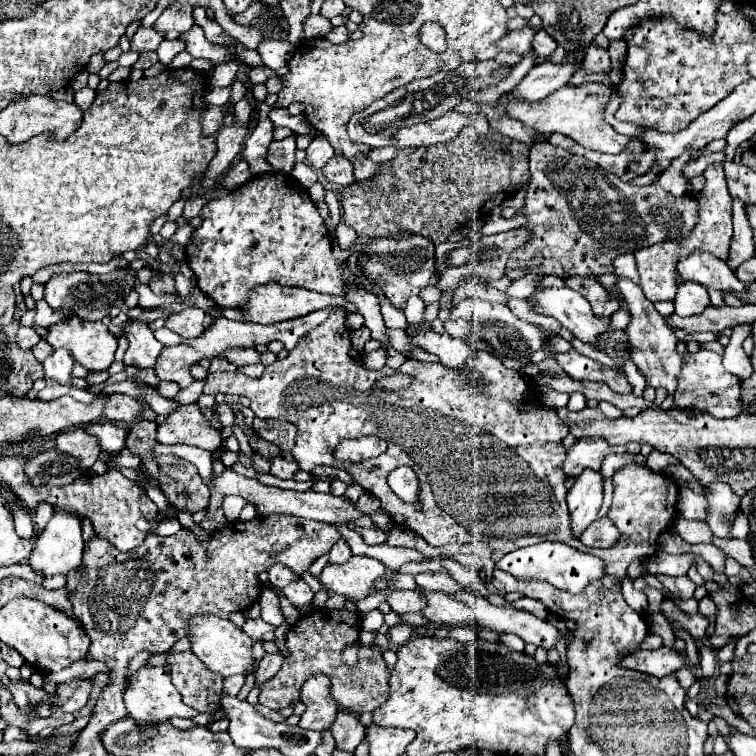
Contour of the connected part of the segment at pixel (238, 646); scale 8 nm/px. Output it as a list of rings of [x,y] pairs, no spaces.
[[[200,614],[188,620],[188,634],[186,638],[192,644],[192,652],[204,662],[208,670],[220,672],[222,676],[232,676],[232,674],[246,674],[252,670],[252,640],[248,634],[242,632],[236,624],[224,618],[216,618],[212,614]]]

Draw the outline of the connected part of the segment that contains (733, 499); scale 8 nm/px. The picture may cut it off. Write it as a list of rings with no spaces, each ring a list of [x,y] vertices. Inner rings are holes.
[[[710,484],[708,498],[708,518],[710,530],[718,538],[728,538],[728,532],[732,528],[736,510],[740,508],[740,498],[726,486],[726,484]]]

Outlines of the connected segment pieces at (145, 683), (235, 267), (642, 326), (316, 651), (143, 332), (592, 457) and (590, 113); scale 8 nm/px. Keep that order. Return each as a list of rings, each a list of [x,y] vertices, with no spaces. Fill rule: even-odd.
[[[144,664],[132,676],[128,676],[128,682],[126,682],[126,688],[124,688],[124,704],[126,704],[128,714],[140,724],[164,722],[172,716],[192,718],[192,716],[198,714],[194,708],[186,706],[180,700],[180,692],[174,688],[166,666],[148,666],[148,664]]]
[[[268,172],[268,174],[262,174],[262,176],[254,176],[250,182],[246,182],[244,186],[240,186],[238,190],[234,190],[230,196],[226,198],[220,198],[220,200],[214,200],[210,202],[208,206],[202,208],[202,216],[204,216],[204,222],[194,230],[192,234],[192,240],[190,244],[186,246],[186,260],[188,260],[188,266],[192,268],[192,272],[196,274],[198,278],[198,288],[210,296],[218,306],[222,308],[240,308],[244,304],[244,300],[248,298],[248,292],[260,284],[266,284],[266,282],[280,282],[282,286],[300,286],[300,288],[306,288],[306,290],[314,290],[314,292],[322,292],[322,294],[334,294],[334,296],[344,296],[344,278],[342,278],[342,272],[338,270],[338,264],[332,256],[332,244],[330,244],[330,236],[328,236],[328,230],[324,226],[324,220],[320,218],[318,214],[318,208],[314,206],[314,202],[308,198],[306,190],[298,184],[294,184],[290,178],[286,178],[284,174],[280,172]]]
[[[620,276],[620,280],[616,282],[616,290],[620,292],[626,308],[632,312],[632,318],[634,318],[626,328],[626,334],[630,338],[630,346],[632,346],[632,362],[644,374],[648,386],[664,388],[668,394],[674,394],[676,392],[676,378],[678,378],[680,366],[682,366],[682,358],[680,358],[680,354],[676,354],[676,344],[678,344],[676,336],[666,326],[664,316],[660,316],[656,312],[654,304],[644,296],[644,292],[640,290],[638,284]]]
[[[316,608],[304,614],[286,634],[284,646],[288,648],[288,656],[284,656],[284,666],[276,672],[276,676],[272,676],[260,688],[260,704],[268,706],[270,710],[292,708],[300,700],[302,684],[316,672],[322,672],[330,678],[332,698],[344,710],[350,710],[358,716],[362,712],[372,712],[382,706],[388,700],[390,670],[386,668],[386,662],[382,654],[374,648],[374,644],[364,646],[360,642],[360,624],[362,620],[358,612],[350,610]],[[350,644],[358,648],[358,662],[354,666],[348,666],[342,660],[342,650]]]
[[[120,312],[112,324],[120,326],[126,340],[128,340],[128,350],[124,354],[124,364],[126,366],[140,366],[140,368],[152,368],[160,350],[164,348],[162,344],[158,344],[158,340],[154,338],[154,332],[148,328],[146,320],[130,320],[130,316],[124,312]]]
[[[594,436],[594,438],[580,438],[566,456],[564,462],[564,472],[566,476],[580,476],[584,472],[584,468],[590,470],[600,470],[602,460],[610,454],[610,452],[628,452],[626,446],[608,446],[608,442],[604,442],[602,438]]]
[[[566,84],[564,88],[544,98],[544,102],[510,102],[508,114],[524,122],[526,126],[534,128],[542,136],[560,132],[564,136],[570,136],[574,142],[578,142],[586,150],[620,154],[632,138],[618,134],[610,124],[604,122],[604,106],[608,104],[610,95],[611,90],[604,84],[580,84],[580,86]]]

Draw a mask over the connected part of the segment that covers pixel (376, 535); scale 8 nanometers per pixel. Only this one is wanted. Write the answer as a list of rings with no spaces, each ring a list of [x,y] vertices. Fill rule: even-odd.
[[[356,526],[356,532],[364,538],[366,544],[382,544],[384,542],[384,532],[376,528],[360,528]]]

